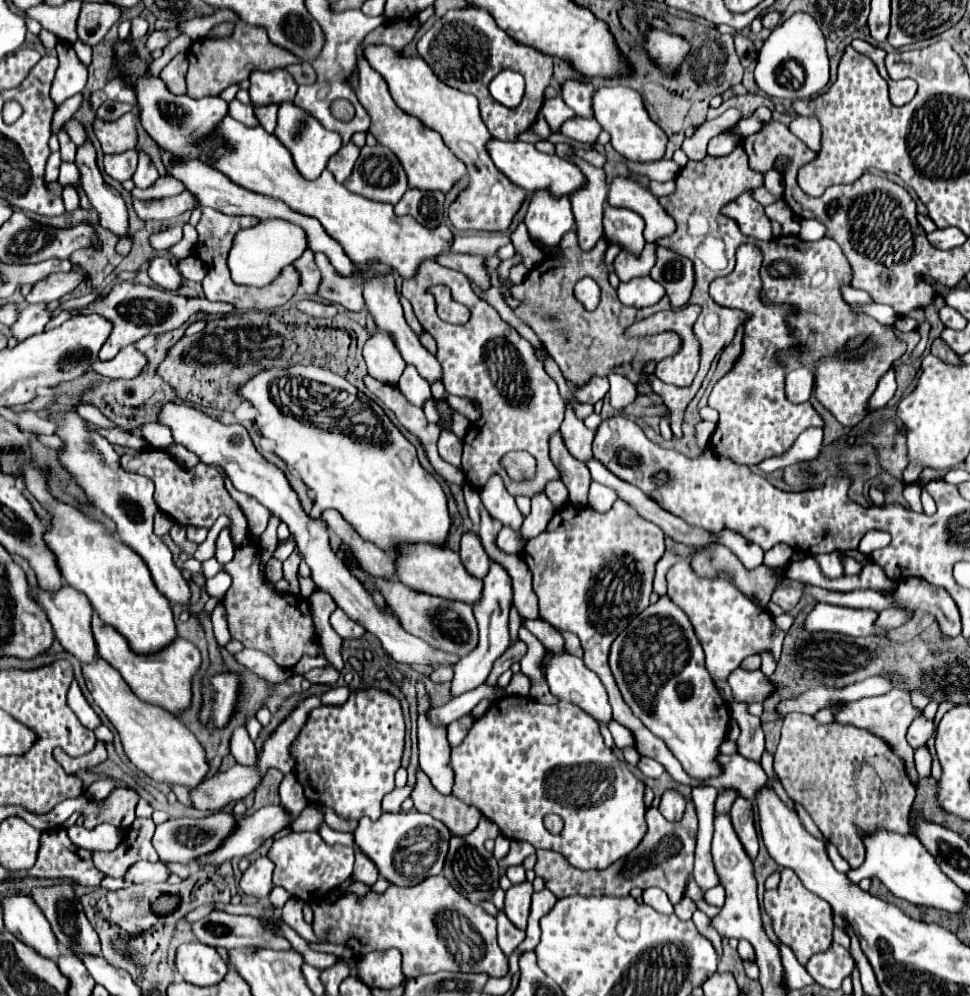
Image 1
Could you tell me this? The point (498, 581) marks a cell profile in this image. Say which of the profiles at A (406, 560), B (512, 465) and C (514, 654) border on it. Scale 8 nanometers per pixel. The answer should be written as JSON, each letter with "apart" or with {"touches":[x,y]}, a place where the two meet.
{"A":{"touches":[481,593]},"B":"apart","C":{"touches":[495,661]}}

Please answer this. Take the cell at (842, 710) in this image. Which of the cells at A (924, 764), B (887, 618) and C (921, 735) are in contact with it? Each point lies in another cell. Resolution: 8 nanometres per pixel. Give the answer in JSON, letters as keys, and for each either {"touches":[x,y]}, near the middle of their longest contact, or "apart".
{"A":{"touches":[915,764]},"B":"apart","C":{"touches":[906,732]}}

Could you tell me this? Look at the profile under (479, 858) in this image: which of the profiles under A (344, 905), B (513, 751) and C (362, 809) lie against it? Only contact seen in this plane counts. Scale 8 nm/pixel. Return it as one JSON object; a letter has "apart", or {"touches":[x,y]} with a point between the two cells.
{"A":{"touches":[458,890]},"B":{"touches":[493,822]},"C":"apart"}

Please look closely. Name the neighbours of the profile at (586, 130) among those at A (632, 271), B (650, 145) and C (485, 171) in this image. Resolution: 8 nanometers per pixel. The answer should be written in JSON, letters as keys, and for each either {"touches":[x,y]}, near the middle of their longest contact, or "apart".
{"A":"apart","B":{"touches":[598,123]},"C":"apart"}

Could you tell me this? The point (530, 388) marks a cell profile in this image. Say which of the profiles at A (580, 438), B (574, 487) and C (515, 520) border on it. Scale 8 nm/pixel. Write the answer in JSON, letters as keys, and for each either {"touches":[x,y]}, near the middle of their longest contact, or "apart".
{"A":{"touches":[564,417]},"B":{"touches":[550,457]},"C":{"touches":[503,484]}}

